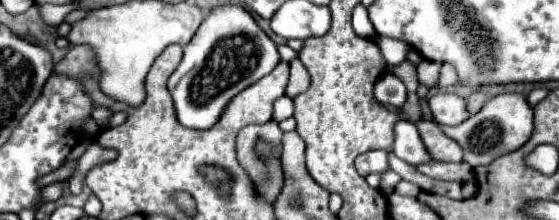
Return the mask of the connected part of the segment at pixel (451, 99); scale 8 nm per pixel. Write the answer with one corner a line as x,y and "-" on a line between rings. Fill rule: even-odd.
436,94
428,102
430,102
430,110
434,110
436,124
456,126
470,116
466,108
466,100
456,94

